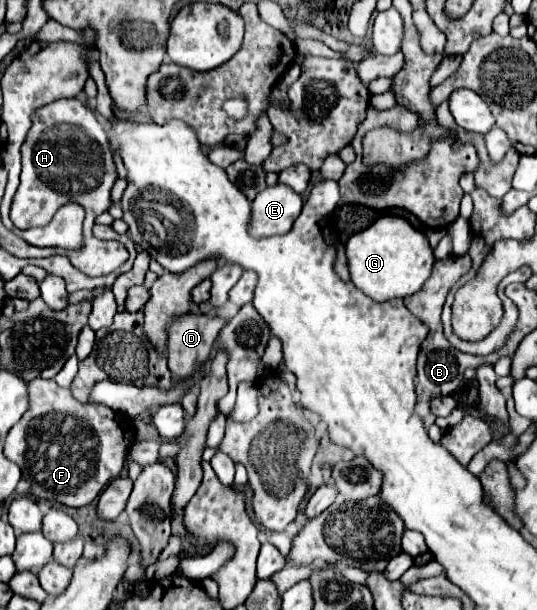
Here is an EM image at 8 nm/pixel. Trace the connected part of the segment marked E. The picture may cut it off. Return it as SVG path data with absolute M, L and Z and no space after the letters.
M283 184L265 188L253 200L251 234L253 236L285 234L299 216L301 206L303 200L293 188L287 188Z

